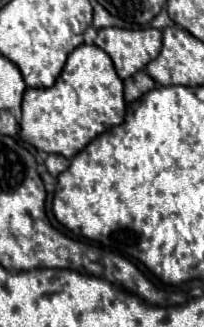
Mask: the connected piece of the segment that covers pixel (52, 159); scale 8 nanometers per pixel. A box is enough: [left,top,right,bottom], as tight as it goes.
[45,155,69,177]

